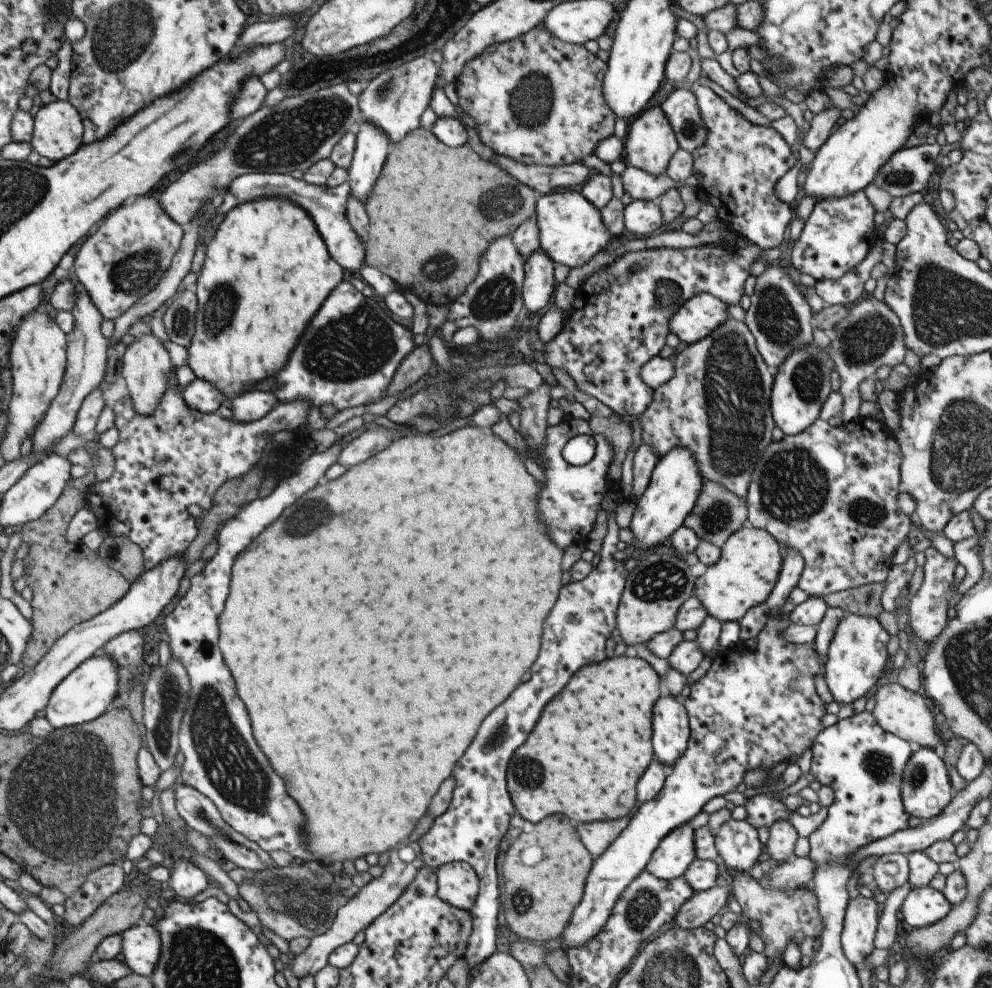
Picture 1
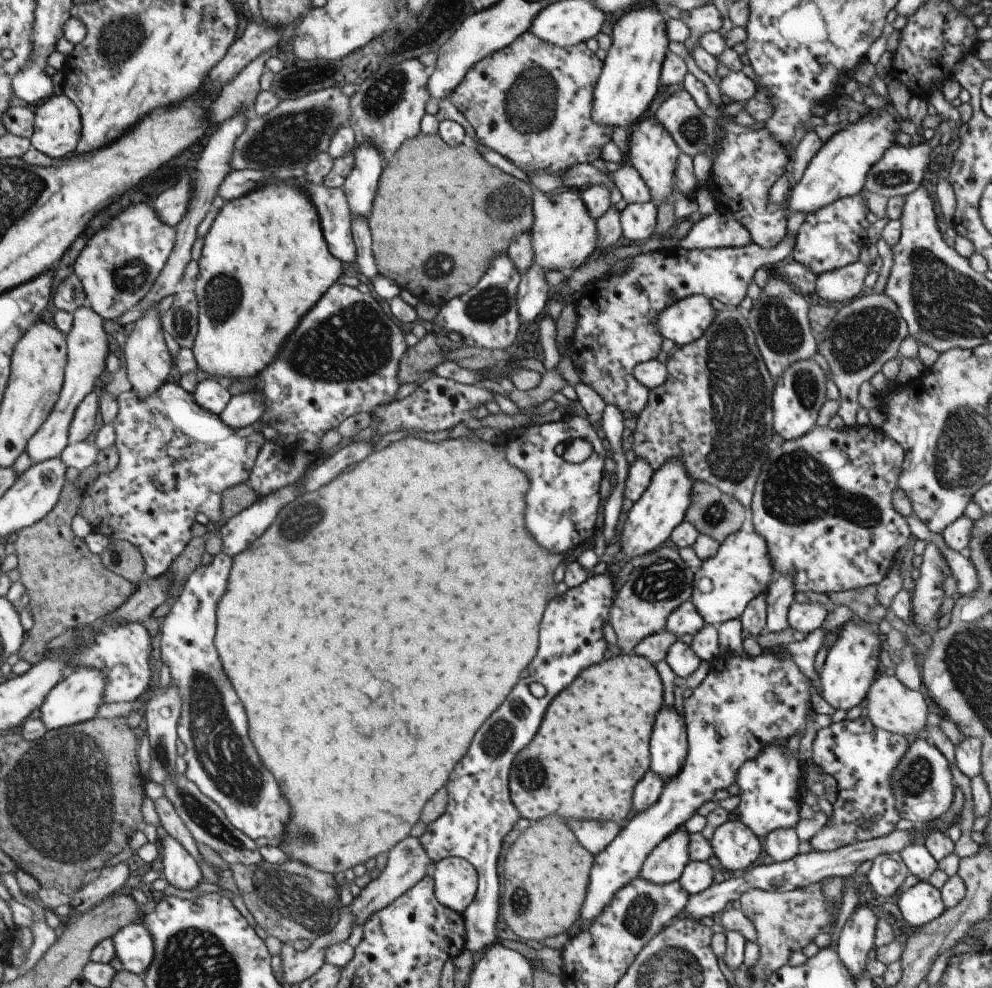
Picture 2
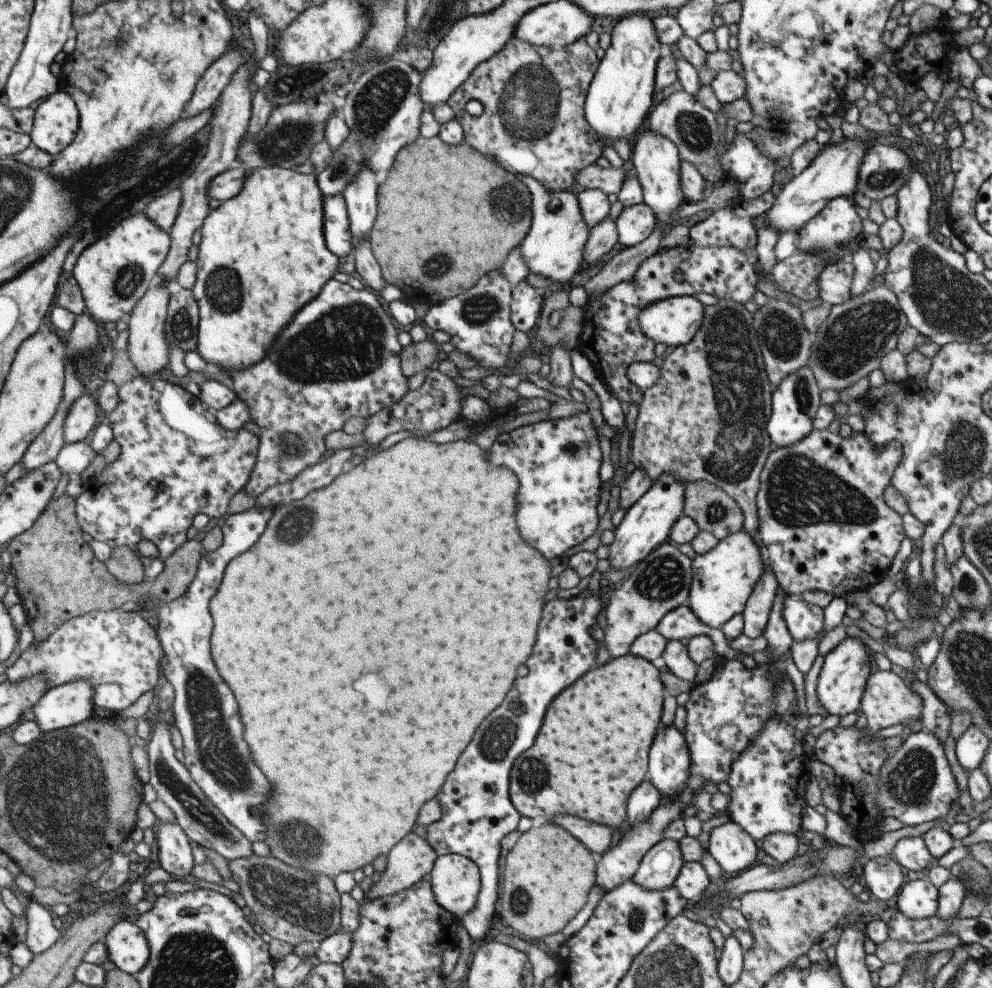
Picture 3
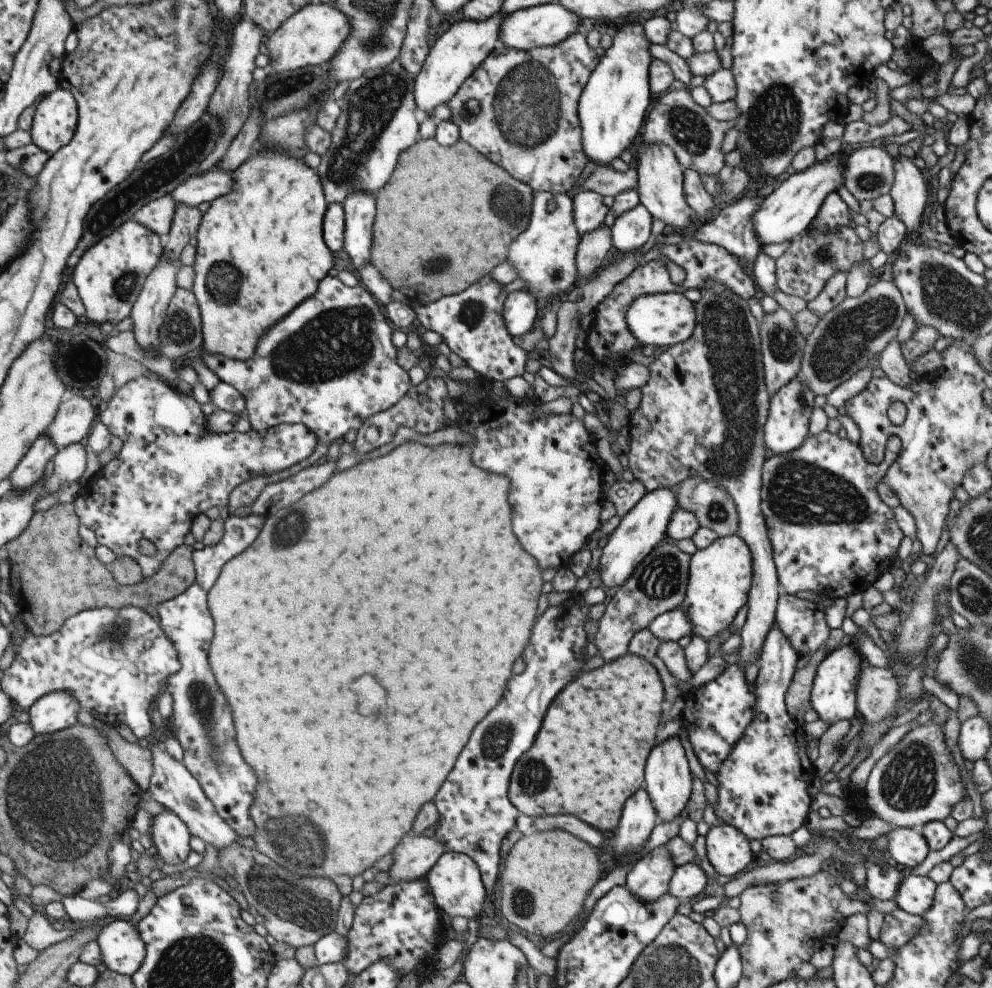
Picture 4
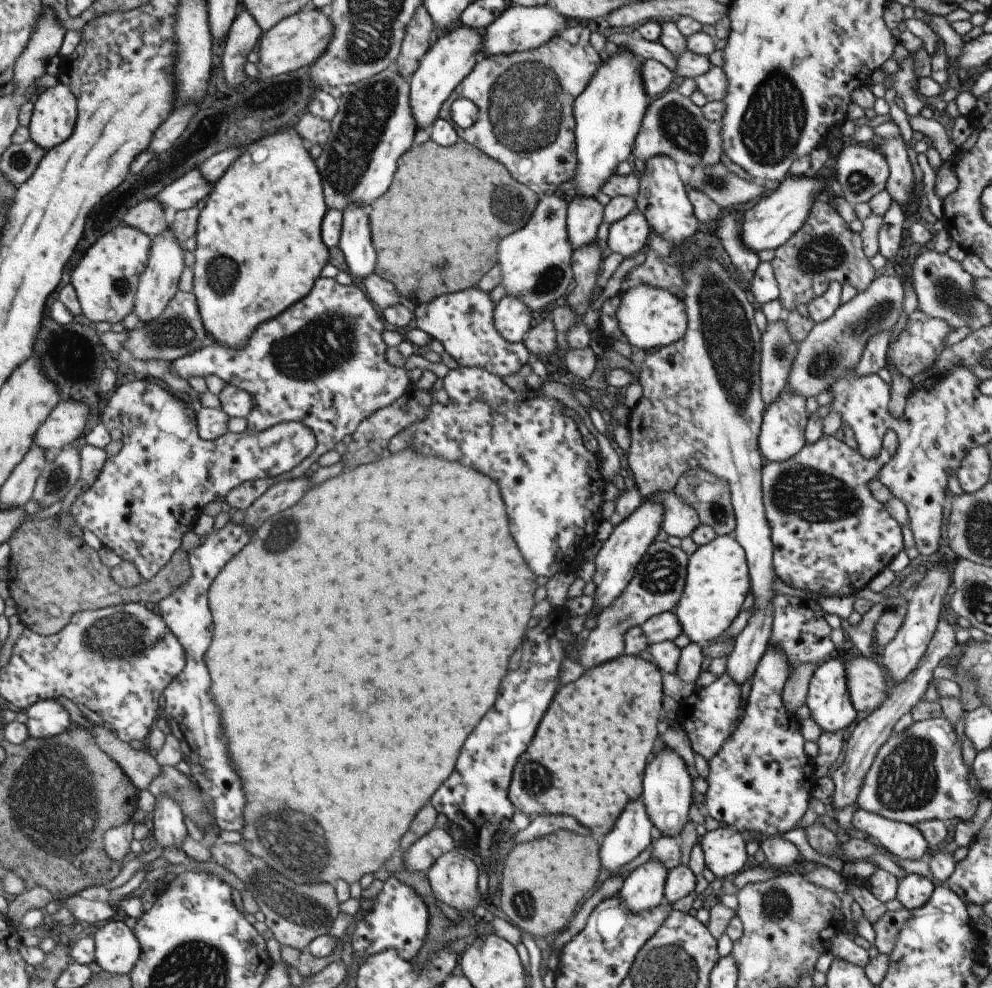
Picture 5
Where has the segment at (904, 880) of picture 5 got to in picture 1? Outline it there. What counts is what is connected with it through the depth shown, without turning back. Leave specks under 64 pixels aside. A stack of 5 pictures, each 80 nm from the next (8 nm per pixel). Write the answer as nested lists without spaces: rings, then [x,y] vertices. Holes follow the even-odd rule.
[[[929,885],[911,889],[900,904],[901,918],[911,928],[923,928],[940,921],[950,912],[951,905],[940,890]]]

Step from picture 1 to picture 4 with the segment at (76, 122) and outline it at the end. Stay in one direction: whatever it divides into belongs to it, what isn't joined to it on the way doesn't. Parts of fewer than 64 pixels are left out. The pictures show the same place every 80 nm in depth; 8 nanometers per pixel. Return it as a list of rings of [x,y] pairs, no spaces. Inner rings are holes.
[[[61,86],[35,106],[29,134],[31,143],[48,155],[65,147],[77,124],[76,102],[71,93]]]

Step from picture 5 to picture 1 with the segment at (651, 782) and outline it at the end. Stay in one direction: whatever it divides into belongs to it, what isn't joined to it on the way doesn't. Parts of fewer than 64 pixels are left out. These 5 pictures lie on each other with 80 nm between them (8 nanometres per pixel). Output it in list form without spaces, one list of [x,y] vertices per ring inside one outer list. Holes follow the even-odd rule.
[[[664,690],[655,700],[651,715],[652,724],[652,751],[653,759],[657,759],[664,768],[668,771],[670,766],[677,760],[679,755],[682,755],[684,748],[687,746],[689,738],[688,733],[688,716],[682,698],[666,693]]]

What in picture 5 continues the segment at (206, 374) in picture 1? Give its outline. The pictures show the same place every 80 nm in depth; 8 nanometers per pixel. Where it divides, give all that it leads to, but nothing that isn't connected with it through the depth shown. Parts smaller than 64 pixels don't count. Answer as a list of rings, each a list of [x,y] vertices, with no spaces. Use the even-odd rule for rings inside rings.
[[[281,131],[255,141],[255,144],[251,144],[251,146],[247,146],[243,150],[243,154],[235,160],[235,164],[231,164],[231,168],[215,182],[213,192],[209,194],[204,208],[199,211],[194,234],[196,247],[192,252],[194,254],[194,261],[191,268],[192,293],[196,298],[196,305],[205,334],[209,335],[215,343],[227,347],[229,350],[245,347],[248,344],[251,333],[261,323],[273,319],[274,316],[289,308],[293,303],[307,296],[315,280],[319,278],[321,269],[327,264],[329,253],[327,253],[328,248],[321,240],[320,226],[323,215],[328,208],[324,203],[324,196],[321,192],[322,180],[319,178],[317,167],[315,166],[314,160],[303,150],[303,146],[307,150],[307,146],[301,137],[298,135],[289,136],[289,134]]]

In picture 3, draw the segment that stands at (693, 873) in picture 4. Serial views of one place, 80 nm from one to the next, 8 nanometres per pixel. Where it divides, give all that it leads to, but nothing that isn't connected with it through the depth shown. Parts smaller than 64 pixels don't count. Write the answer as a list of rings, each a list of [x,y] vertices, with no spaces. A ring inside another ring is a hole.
[[[699,861],[684,862],[680,868],[673,886],[677,892],[691,904],[699,903],[705,888],[709,884],[709,877]]]

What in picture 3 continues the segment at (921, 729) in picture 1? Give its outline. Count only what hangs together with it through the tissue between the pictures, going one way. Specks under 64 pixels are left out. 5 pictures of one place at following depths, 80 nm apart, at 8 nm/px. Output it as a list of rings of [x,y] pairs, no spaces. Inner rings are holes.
[[[898,670],[871,673],[866,680],[859,708],[865,716],[866,729],[870,733],[879,732],[893,724],[903,724],[906,732],[915,729],[922,714],[922,700],[911,691]]]

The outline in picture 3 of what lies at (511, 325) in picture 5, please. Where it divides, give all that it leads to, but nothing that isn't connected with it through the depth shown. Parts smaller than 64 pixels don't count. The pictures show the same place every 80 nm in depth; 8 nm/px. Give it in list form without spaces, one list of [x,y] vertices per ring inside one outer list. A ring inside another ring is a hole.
[[[523,279],[512,287],[510,321],[515,329],[526,333],[536,324],[544,296]]]

